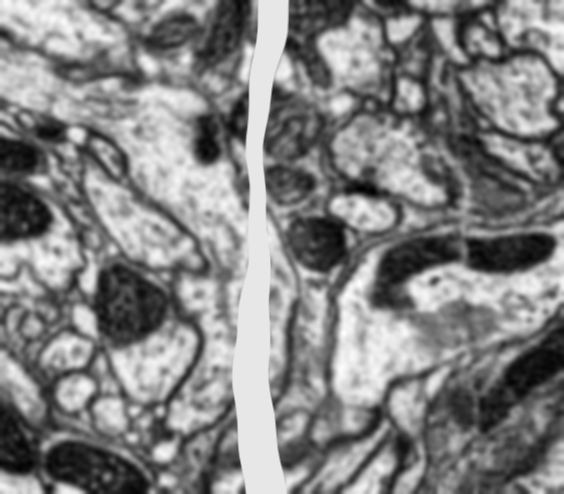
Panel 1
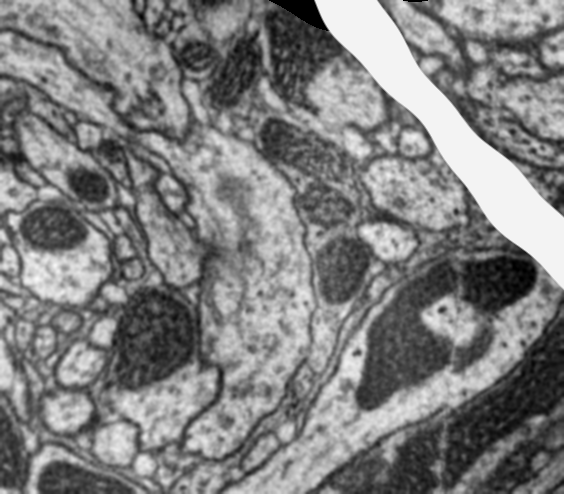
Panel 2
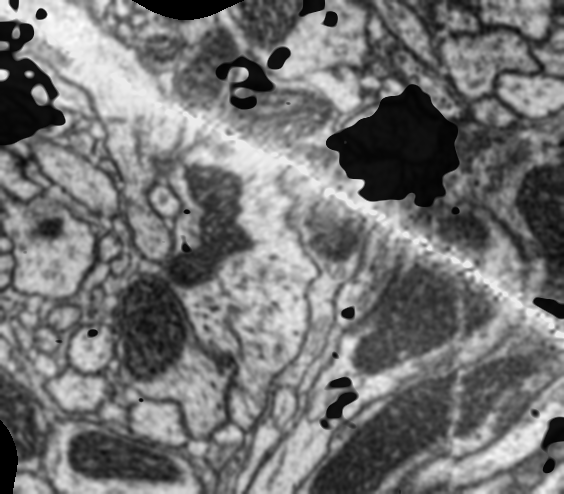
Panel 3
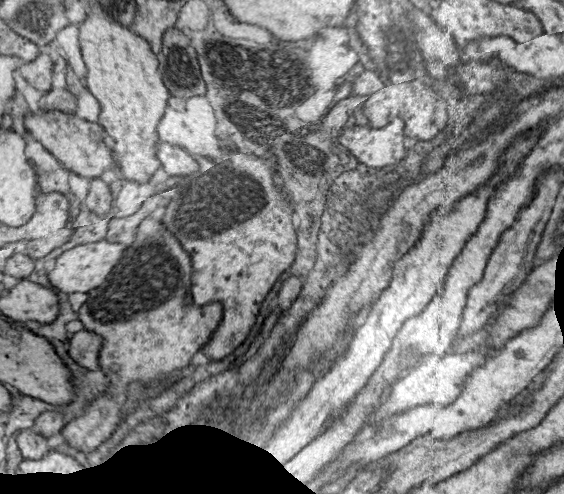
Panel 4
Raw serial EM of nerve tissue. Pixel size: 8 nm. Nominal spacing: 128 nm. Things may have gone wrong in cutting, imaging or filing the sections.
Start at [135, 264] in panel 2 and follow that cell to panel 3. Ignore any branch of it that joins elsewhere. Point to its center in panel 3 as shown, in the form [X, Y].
[121, 264]

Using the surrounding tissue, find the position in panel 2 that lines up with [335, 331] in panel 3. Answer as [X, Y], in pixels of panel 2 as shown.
[337, 360]

